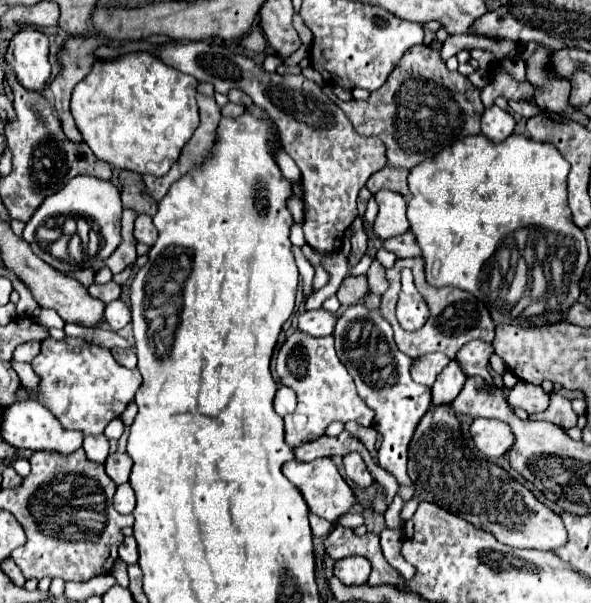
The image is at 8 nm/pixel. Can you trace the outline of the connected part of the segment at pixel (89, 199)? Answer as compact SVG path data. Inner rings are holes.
M78 175L78 177L74 177L72 181L68 181L58 193L54 193L54 195L50 195L50 197L44 199L44 203L40 205L40 209L38 209L38 211L32 215L32 219L26 223L26 229L24 229L24 235L22 235L24 241L32 247L32 251L34 251L42 261L46 261L48 265L52 265L52 267L58 269L58 271L68 273L68 271L72 271L76 265L62 263L60 259L56 259L56 257L52 257L50 253L42 251L40 245L36 243L36 229L38 229L40 225L44 225L46 219L50 219L50 217L60 217L60 215L64 215L64 217L84 217L84 219L92 219L92 221L96 221L98 227L100 227L102 245L100 245L98 255L96 255L94 259L90 259L88 263L82 263L84 267L96 267L96 263L102 263L104 259L108 259L110 253L112 253L112 251L120 245L120 241L122 241L122 237L120 237L120 215L122 215L120 191L118 191L110 181L100 181L100 179L88 177L88 175Z

